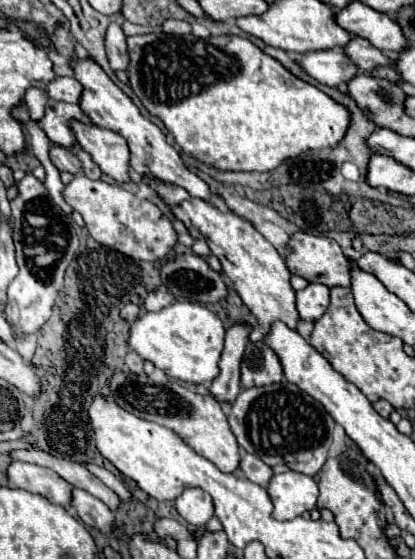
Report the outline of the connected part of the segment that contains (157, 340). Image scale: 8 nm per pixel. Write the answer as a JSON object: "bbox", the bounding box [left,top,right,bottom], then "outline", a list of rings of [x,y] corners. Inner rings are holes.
{"bbox":[127,301,225,383],"outline":[[[173,301],[173,305],[157,313],[147,311],[139,315],[129,327],[127,347],[173,379],[185,383],[211,383],[219,373],[217,363],[223,351],[223,339],[225,329],[213,311],[191,301]]]}

